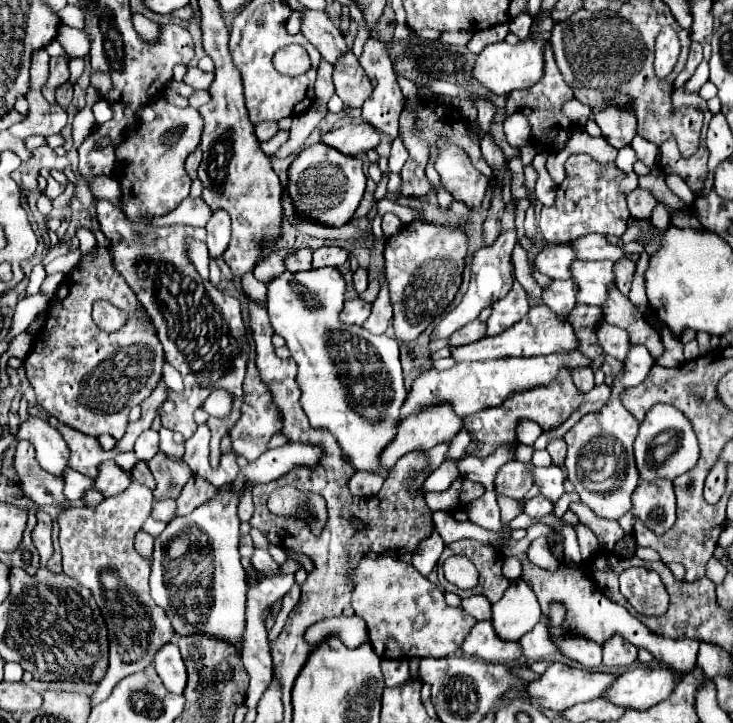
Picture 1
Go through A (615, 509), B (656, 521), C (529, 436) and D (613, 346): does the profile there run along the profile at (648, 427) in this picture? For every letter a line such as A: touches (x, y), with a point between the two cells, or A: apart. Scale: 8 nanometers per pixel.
A: touches (633, 452)
B: touches (656, 479)
C: apart
D: apart

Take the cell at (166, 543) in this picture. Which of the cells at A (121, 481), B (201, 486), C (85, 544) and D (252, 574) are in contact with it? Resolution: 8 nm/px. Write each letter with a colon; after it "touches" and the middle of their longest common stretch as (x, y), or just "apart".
A: apart
B: touches (197, 506)
C: touches (158, 604)
D: touches (244, 572)

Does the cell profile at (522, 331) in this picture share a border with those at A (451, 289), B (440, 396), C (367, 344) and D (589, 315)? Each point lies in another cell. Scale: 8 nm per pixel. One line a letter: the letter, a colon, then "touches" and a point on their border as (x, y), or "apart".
A: apart
B: touches (516, 356)
C: apart
D: touches (575, 331)

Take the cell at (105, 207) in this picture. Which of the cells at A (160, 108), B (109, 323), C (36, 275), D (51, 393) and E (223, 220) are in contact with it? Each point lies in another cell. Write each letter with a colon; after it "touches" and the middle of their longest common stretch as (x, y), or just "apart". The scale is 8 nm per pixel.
A: touches (127, 218)
B: apart
C: apart
D: touches (139, 301)
E: touches (206, 234)

